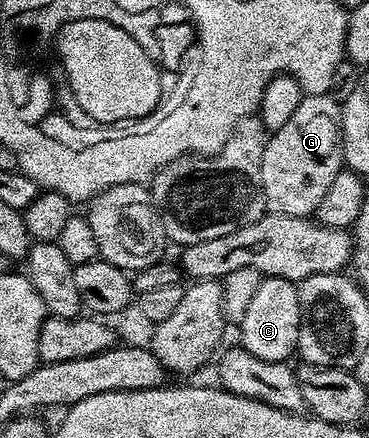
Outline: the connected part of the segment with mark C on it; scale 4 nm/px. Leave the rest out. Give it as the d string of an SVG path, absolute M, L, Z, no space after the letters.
M274 275L262 278L259 289L255 289L255 297L251 297L251 305L247 305L247 313L243 313L239 324L241 330L240 346L247 349L247 353L255 353L255 357L262 361L284 363L294 358L299 329L301 328L301 293L298 284L292 279L280 279Z

